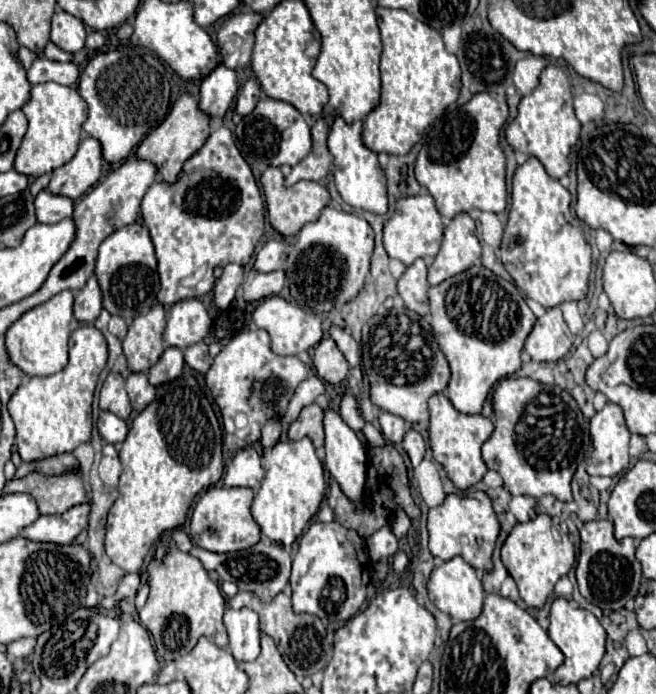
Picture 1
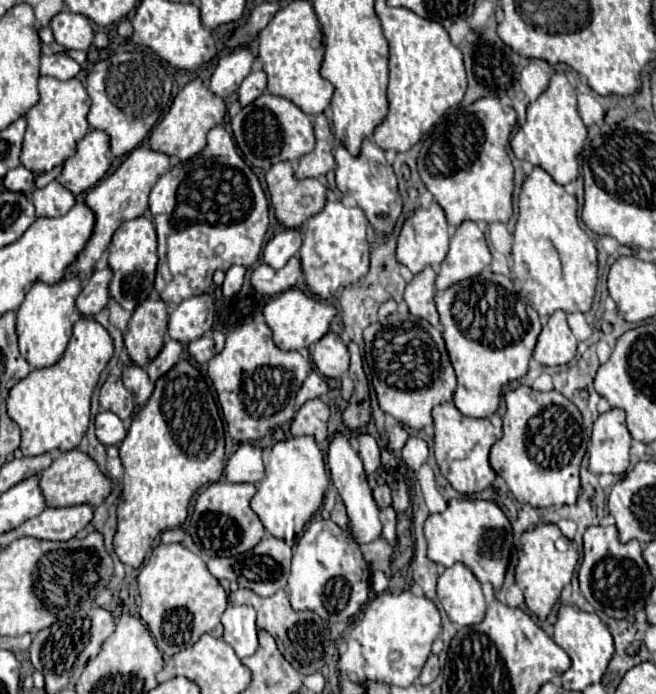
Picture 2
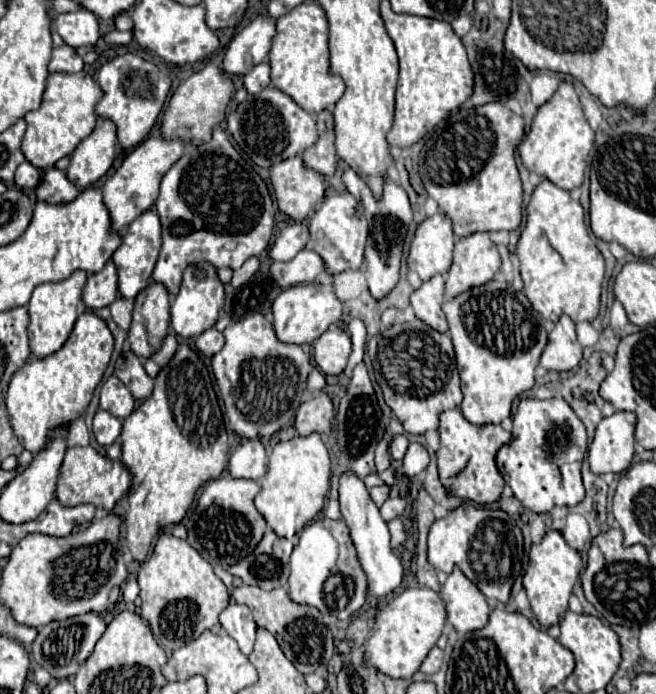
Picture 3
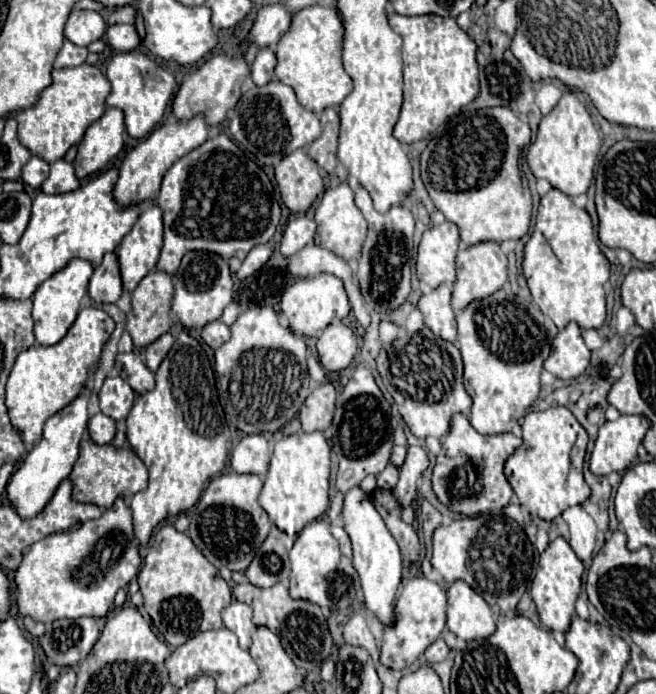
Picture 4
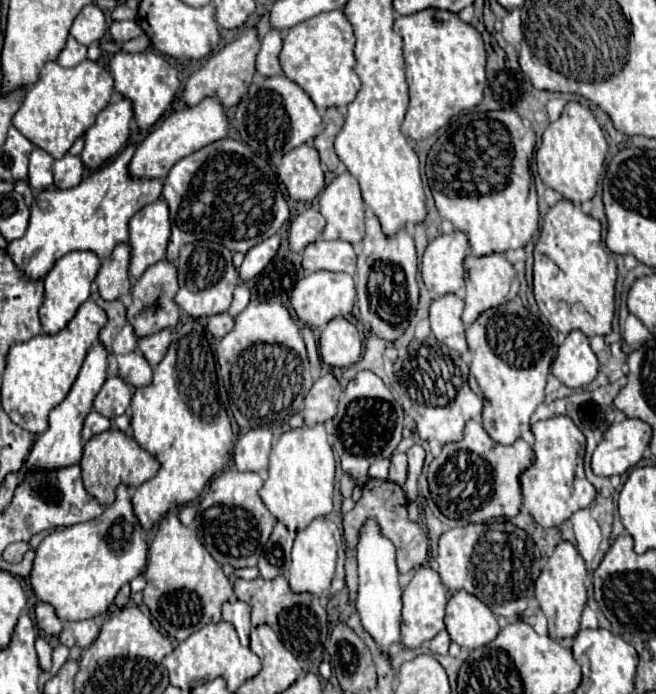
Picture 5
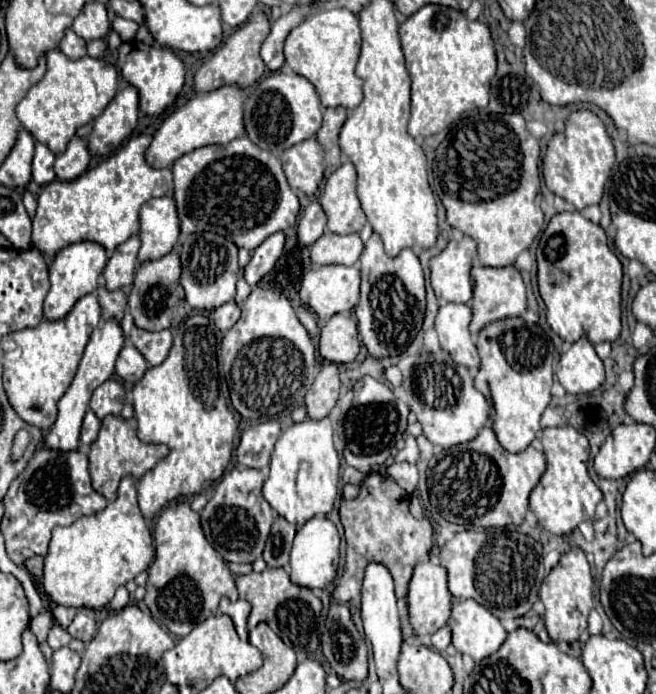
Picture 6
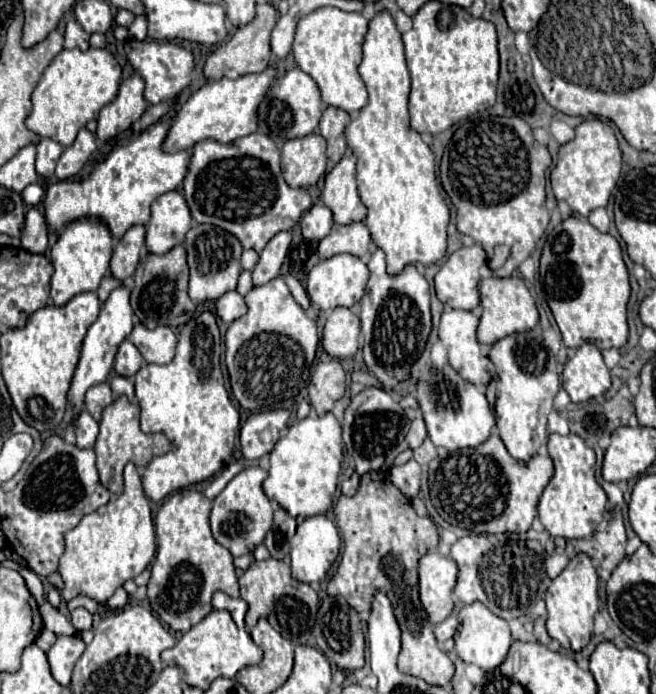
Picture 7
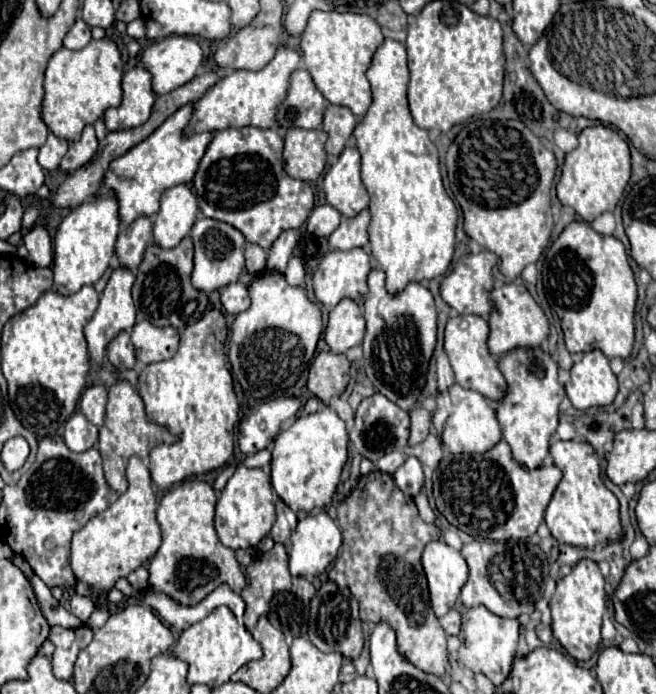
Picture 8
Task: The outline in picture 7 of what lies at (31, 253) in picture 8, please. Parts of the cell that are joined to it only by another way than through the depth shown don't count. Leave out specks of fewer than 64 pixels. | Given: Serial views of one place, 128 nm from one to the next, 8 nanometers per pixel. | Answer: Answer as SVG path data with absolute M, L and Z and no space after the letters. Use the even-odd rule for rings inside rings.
M30 208L26 214L26 230L22 238L22 248L32 254L44 254L48 248L48 232L46 232L44 216L36 208Z

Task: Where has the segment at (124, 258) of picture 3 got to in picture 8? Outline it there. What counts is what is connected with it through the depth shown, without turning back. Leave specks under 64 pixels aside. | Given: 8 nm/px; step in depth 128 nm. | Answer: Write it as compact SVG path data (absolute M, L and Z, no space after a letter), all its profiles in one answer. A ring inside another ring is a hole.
M178 184L162 194L160 210L152 220L154 242L160 248L174 248L184 236L190 234L198 216L196 196L188 186Z

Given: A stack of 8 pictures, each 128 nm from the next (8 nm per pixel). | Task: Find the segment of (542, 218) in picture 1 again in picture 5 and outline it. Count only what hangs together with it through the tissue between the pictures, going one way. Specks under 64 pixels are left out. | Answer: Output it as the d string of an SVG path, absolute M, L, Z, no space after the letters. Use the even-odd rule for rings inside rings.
M570 200L556 202L544 216L540 238L534 246L534 298L540 312L548 322L562 334L582 330L586 336L606 336L612 330L614 318L614 284L616 284L616 262L604 250L600 238L600 222L584 214Z

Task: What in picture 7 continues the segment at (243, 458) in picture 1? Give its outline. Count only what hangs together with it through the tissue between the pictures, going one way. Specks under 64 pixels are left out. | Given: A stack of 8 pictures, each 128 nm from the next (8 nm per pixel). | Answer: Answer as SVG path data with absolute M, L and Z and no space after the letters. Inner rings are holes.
M288 410L260 412L250 416L240 430L240 450L244 460L258 462L262 456L270 454L288 422L288 416Z

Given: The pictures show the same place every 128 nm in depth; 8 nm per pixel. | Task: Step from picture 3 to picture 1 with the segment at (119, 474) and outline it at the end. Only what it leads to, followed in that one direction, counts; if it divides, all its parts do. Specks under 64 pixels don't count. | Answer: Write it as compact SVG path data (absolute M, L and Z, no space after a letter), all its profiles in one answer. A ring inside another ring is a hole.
M30 472L24 478L8 480L4 486L4 494L24 492L30 494L42 516L52 516L66 512L68 508L86 502L82 474L70 472L62 476L42 476L38 472Z

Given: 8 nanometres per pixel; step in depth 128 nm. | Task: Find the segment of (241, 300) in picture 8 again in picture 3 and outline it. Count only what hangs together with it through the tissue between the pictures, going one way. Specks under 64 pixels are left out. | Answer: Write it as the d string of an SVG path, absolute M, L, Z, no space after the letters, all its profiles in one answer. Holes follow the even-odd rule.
M208 328L196 338L196 348L206 356L214 356L222 346L224 346L224 336L216 328Z

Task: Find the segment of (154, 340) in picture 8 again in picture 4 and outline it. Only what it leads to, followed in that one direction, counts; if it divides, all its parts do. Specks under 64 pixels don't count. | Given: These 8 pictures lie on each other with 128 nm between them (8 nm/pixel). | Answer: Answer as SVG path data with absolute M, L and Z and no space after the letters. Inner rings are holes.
M168 332L168 334L162 334L162 336L160 336L156 342L152 342L150 346L144 348L144 360L146 360L146 364L148 364L148 368L150 368L152 372L158 370L160 362L164 360L164 356L166 356L168 350L172 348L172 344L174 344L174 338L172 338L172 334Z

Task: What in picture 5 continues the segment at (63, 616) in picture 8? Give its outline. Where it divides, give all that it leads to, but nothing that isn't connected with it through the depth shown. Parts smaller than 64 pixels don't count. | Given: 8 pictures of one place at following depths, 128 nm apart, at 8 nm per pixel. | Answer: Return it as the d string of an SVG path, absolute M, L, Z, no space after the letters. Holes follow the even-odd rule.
M56 646L54 652L52 652L52 676L56 676L56 672L62 668L62 664L66 662L68 658L68 648L66 646Z

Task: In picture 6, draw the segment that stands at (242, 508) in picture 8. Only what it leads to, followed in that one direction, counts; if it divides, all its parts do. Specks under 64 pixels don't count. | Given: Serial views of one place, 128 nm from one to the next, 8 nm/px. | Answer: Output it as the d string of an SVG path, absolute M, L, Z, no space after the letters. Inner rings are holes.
M234 468L222 476L208 504L200 512L202 530L204 530L206 540L226 562L252 564L256 558L262 556L264 542L276 518L270 504L262 498L262 492L260 492L262 484L264 484L264 474L260 470Z

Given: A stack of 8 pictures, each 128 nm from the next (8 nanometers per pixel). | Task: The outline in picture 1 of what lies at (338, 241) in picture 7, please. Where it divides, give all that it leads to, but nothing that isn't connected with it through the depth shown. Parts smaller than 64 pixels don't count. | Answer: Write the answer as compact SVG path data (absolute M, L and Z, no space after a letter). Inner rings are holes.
M250 270L242 284L242 296L246 302L258 302L262 298L274 296L284 286L284 272L276 270L270 274L262 274L256 270Z

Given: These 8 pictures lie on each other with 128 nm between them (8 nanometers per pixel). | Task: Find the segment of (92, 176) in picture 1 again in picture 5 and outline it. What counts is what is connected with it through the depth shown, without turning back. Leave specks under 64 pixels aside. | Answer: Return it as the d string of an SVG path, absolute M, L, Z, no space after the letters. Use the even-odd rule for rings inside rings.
M122 98L108 104L98 116L96 122L84 132L84 150L80 154L86 168L98 168L112 156L116 156L130 134L132 104Z

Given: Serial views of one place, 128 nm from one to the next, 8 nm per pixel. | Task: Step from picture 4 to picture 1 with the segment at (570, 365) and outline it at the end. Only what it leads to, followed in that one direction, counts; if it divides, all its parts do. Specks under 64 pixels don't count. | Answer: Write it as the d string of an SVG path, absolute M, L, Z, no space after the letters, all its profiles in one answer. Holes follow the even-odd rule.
M560 308L546 310L526 338L524 350L536 362L556 362L572 348L572 332L568 330Z

